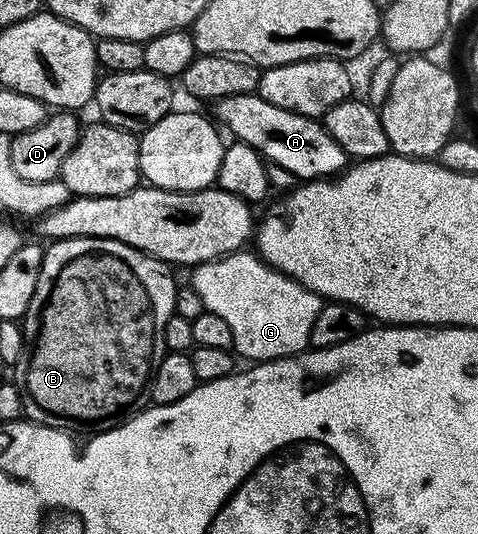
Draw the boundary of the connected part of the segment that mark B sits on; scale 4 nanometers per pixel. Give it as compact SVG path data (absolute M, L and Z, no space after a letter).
M57 238L47 243L42 268L38 276L38 288L34 288L32 309L26 315L26 322L30 327L30 353L26 358L28 371L24 374L24 382L22 381L22 393L23 417L27 421L37 422L50 428L67 430L76 436L81 436L80 434L91 436L102 430L110 430L113 426L120 425L127 418L145 409L146 403L149 401L148 388L152 384L152 377L166 353L164 329L167 321L174 315L176 308L178 283L172 279L171 272L173 271L167 262L153 258L151 255L116 239Z

